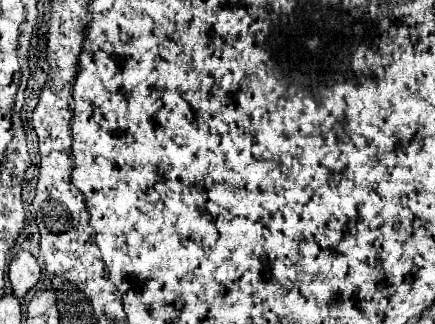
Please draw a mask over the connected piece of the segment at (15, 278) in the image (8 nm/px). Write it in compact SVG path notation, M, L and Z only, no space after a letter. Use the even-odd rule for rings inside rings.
M18 252L10 264L10 284L16 298L22 298L40 280L40 266L30 252Z

